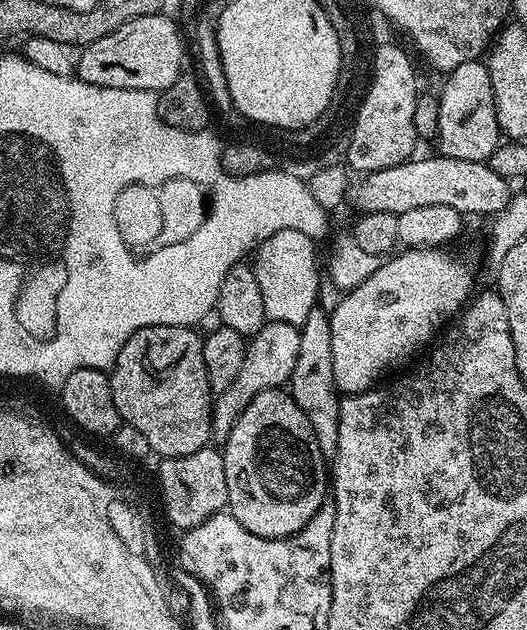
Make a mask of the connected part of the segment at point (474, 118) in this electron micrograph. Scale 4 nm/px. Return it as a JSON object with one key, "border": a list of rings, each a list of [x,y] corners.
{"border":[[[483,60],[466,62],[453,68],[443,82],[443,91],[438,91],[439,111],[437,132],[433,139],[439,145],[438,153],[453,160],[487,162],[501,145],[501,131],[497,124],[497,108],[493,80],[489,80],[487,63]]]}

